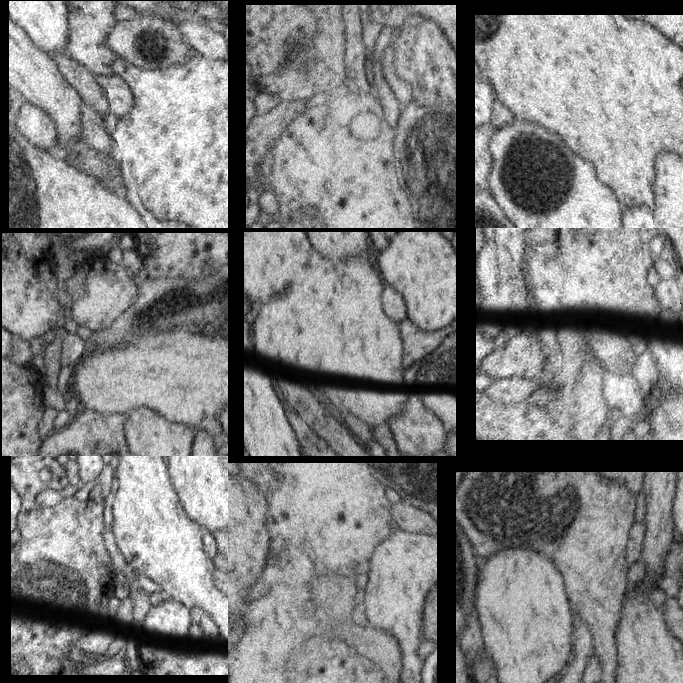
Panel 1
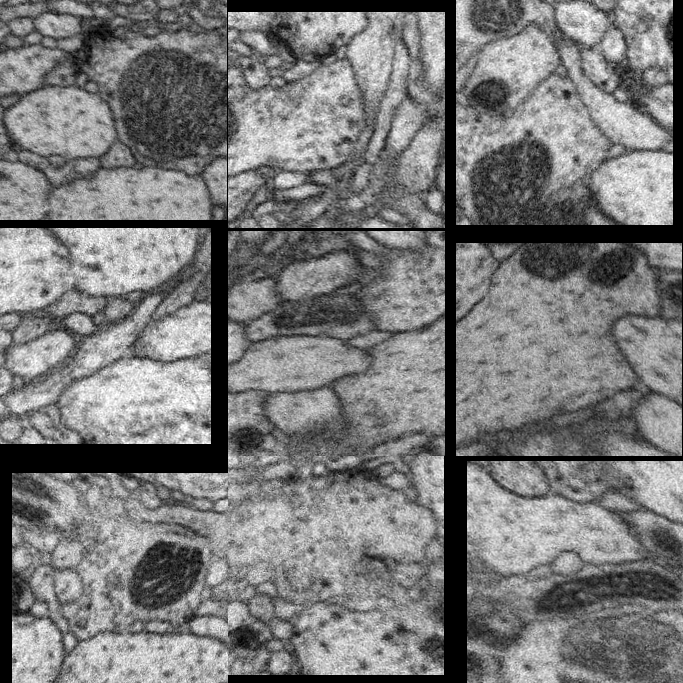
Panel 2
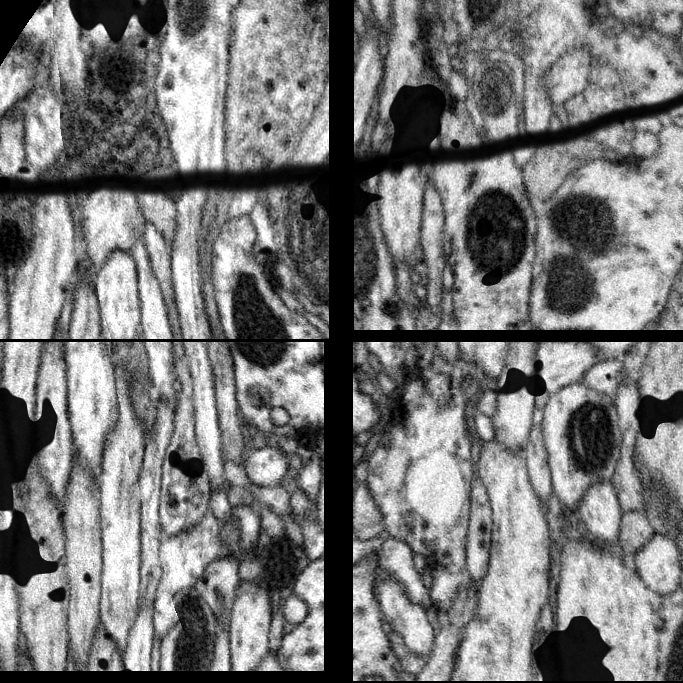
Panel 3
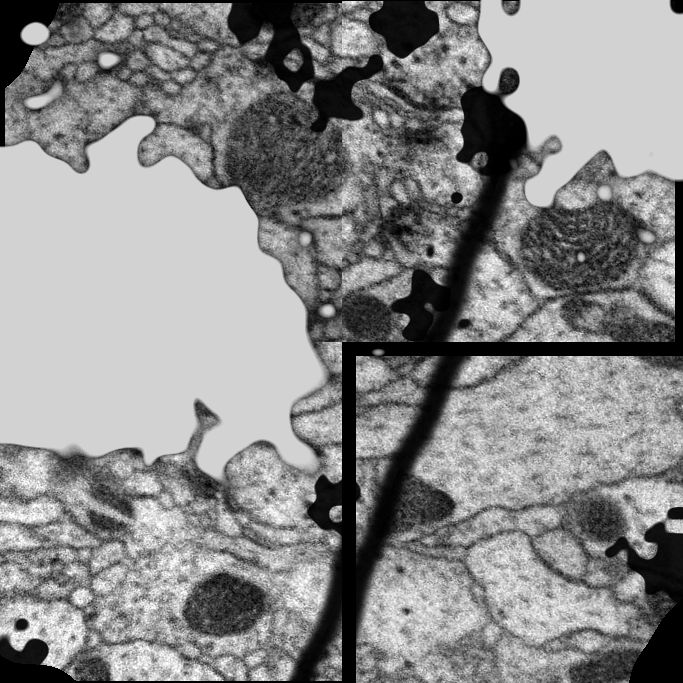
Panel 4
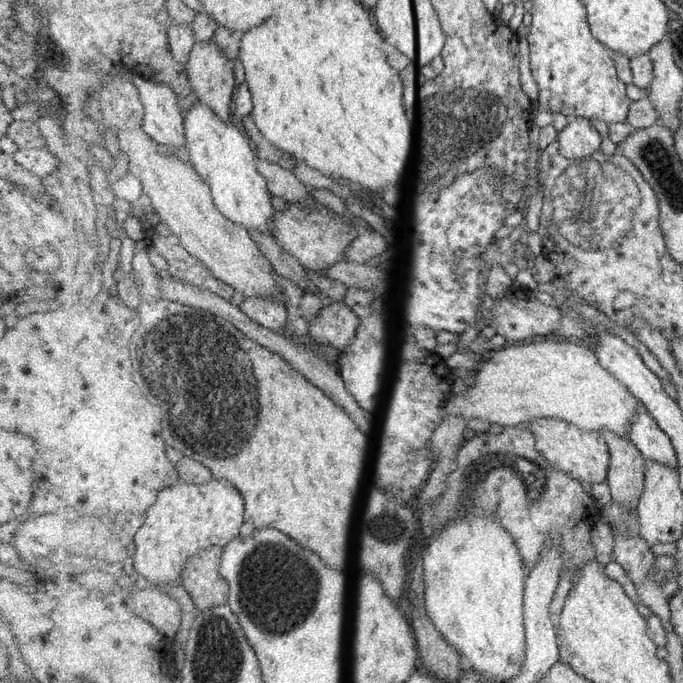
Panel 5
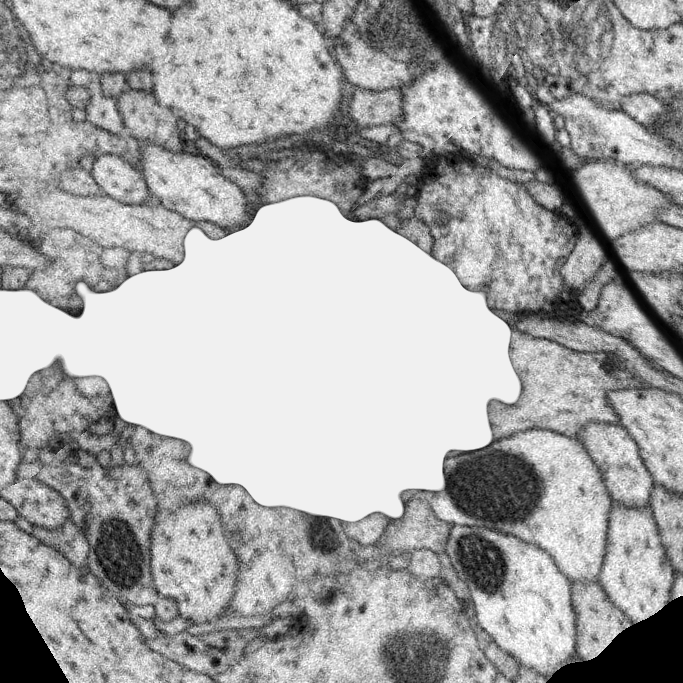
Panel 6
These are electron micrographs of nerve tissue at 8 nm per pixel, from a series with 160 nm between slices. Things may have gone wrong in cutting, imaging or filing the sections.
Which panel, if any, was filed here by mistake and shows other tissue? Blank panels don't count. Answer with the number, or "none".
3

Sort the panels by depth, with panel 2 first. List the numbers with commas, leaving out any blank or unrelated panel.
2, 4, 1, 5, 6

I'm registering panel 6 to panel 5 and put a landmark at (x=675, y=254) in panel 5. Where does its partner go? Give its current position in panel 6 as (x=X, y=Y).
(x=653, y=34)

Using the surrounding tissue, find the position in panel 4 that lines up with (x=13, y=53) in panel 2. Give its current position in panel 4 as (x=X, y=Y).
(x=136, y=92)

